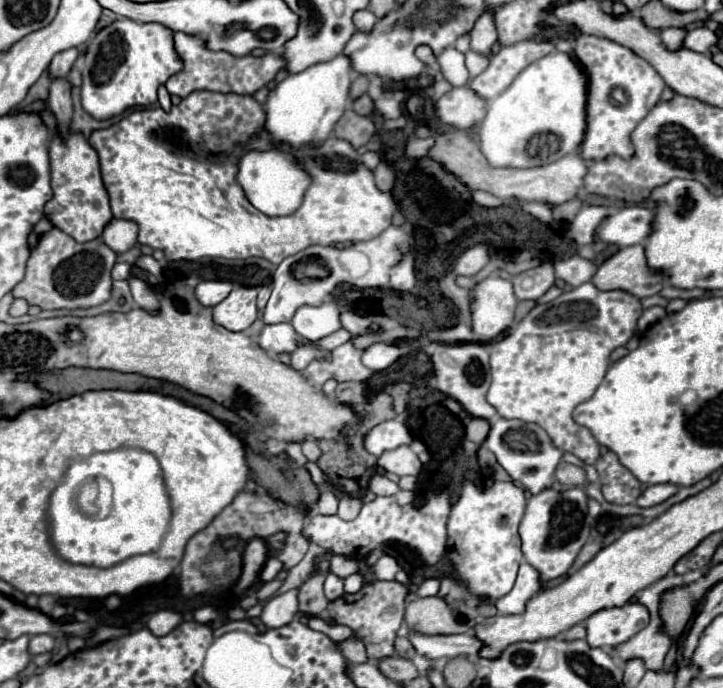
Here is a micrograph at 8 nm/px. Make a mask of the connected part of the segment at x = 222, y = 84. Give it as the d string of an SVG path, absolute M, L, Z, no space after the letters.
M184 32L174 34L176 42L176 52L184 60L184 70L172 76L166 82L166 88L170 94L186 98L194 90L210 90L210 92L234 92L234 94L256 94L260 88L268 86L276 72L284 68L284 60L276 52L268 52L262 58L254 56L244 56L244 58L234 58L228 52L212 52L204 46L204 40L200 36L188 36Z

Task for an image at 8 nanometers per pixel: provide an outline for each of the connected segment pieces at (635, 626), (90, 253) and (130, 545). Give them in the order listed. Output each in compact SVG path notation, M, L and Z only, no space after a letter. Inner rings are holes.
M628 602L618 608L608 608L592 614L586 620L586 642L598 648L616 648L640 632L650 620L650 612L638 602Z
M52 228L48 234L40 236L38 246L32 250L32 256L28 260L26 276L12 290L12 296L24 298L28 300L28 304L40 306L42 310L98 306L110 298L110 270L114 264L116 254L100 238L80 244L62 230Z
M118 448L76 458L48 500L50 544L70 564L112 568L136 554L156 552L170 524L170 496L162 480L162 466L152 452L142 448ZM104 476L114 486L114 510L104 520L94 520L78 510L74 494L82 482Z

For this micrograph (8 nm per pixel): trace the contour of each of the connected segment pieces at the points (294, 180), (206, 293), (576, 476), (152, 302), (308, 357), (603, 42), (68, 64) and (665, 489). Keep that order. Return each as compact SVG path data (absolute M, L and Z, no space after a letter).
M272 148L268 152L246 152L240 160L238 182L244 188L248 200L260 212L268 216L286 216L302 204L302 196L310 184L310 176L302 172L300 164L294 160L294 154L284 154Z
M222 280L200 282L196 286L196 296L204 306L214 306L214 304L220 304L232 292L232 288L234 286L230 282L222 282Z
M566 462L558 464L558 468L554 472L554 478L566 488L574 488L574 486L584 486L586 484L586 472L582 468L566 464Z
M130 278L128 284L130 284L130 292L132 292L132 298L134 298L136 306L140 306L142 310L148 310L148 312L156 312L158 310L156 294L146 282L142 282L140 278Z
M306 344L306 346L300 346L300 348L296 348L294 352L292 352L292 368L294 370L304 370L314 358L318 356L318 350L314 350L310 344Z
M578 36L574 46L576 60L588 72L588 104L586 104L586 136L580 146L580 154L584 160L594 162L602 160L610 154L630 158L630 134L638 126L638 122L660 102L660 94L664 90L664 80L658 72L640 56L636 56L630 48L624 48L612 40L598 36Z
M76 48L58 52L58 54L52 58L50 66L48 66L48 74L50 74L50 78L60 78L60 76L66 78L66 74L70 72L70 68L72 68L76 56L78 56L78 50L76 50Z
M656 484L656 486L648 486L644 488L644 492L638 496L636 504L640 508L650 508L656 504L662 504L664 500L668 500L670 496L674 496L678 492L676 484Z

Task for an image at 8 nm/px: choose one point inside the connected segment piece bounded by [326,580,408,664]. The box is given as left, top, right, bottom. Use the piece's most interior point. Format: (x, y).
(375, 612)

